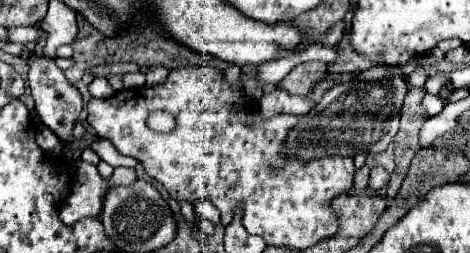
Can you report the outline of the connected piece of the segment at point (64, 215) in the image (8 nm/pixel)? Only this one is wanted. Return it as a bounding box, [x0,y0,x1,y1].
[60,160,138,226]

